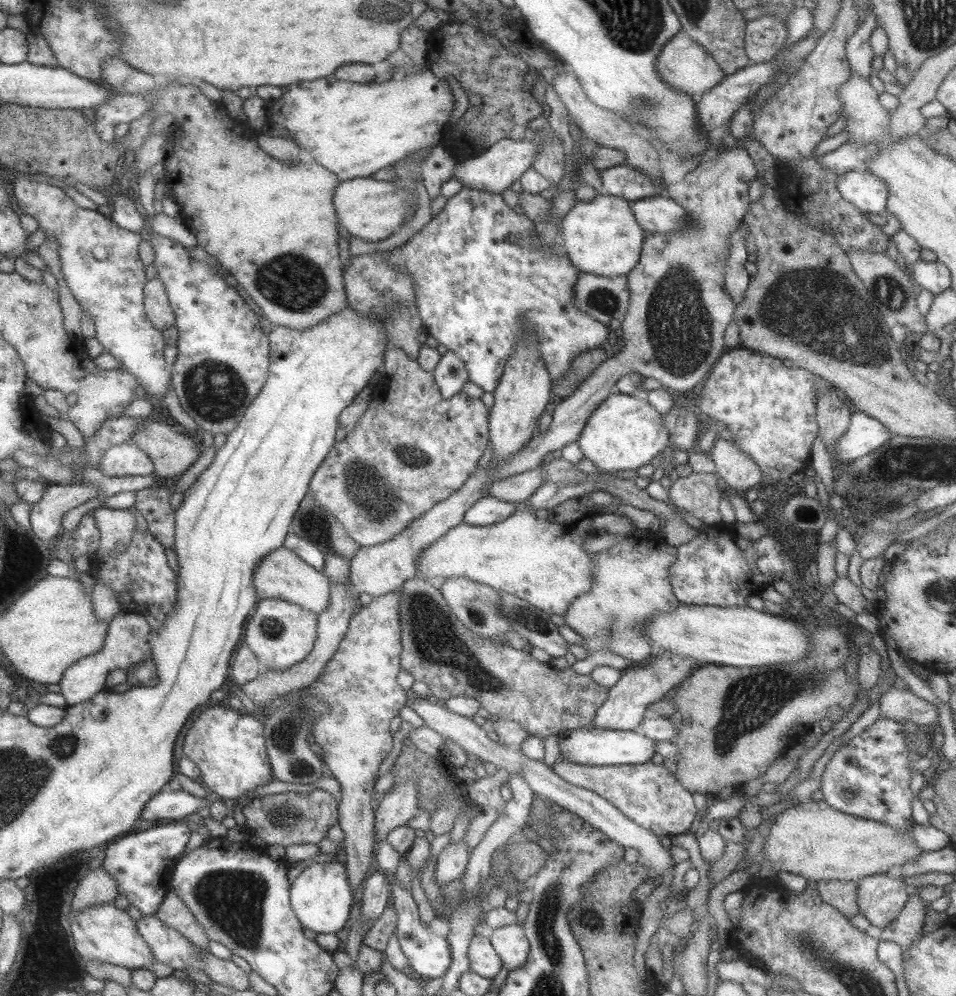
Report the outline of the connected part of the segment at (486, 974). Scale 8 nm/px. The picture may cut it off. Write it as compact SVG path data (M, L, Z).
M476 932L468 946L470 971L486 979L493 979L501 968L501 959L494 951L487 932Z

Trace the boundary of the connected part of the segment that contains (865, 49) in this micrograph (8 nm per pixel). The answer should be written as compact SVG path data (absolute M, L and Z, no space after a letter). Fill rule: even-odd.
M873 19L859 23L859 27L851 33L844 44L846 59L851 70L865 80L869 78L871 58L874 56L869 45L869 35L877 25Z

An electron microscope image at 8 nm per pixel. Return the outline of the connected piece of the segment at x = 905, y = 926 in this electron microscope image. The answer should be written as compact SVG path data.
M916 888L912 891L909 890L908 894L907 903L899 912L899 916L882 928L879 938L899 944L902 954L909 945L914 943L916 938L924 934L921 933L921 926L926 912L925 908L929 905L915 896Z

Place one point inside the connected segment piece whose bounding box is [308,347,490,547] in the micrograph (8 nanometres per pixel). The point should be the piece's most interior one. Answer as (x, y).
(382, 475)

